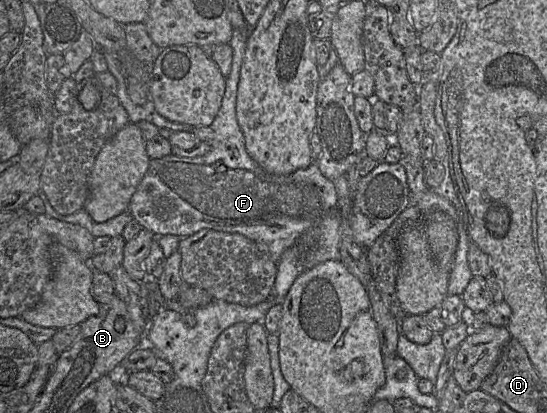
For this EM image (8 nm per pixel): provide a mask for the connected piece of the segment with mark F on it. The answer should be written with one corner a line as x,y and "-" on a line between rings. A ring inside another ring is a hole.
233,29
233,35
229,42
233,50
232,68
230,74
226,78
225,92
221,102
220,109
216,117
214,118
212,124
210,125
210,127
216,133
217,146
211,147
211,150
208,153
200,157
180,157
171,153
162,158
150,159
148,170
145,173
140,184
138,185
136,191
131,197
128,210
132,214
133,218
135,218
143,228
152,231
156,235
156,237
171,234
184,238
191,236
203,229
223,231
227,233
239,233
258,243
268,252
269,256
273,261
278,262
284,251
288,249
290,246
292,246
296,239
302,233
304,233
305,231
310,229
314,224
316,224
326,212
333,209
337,209
338,198
333,182
322,175
318,168
317,162
313,161
307,168
298,169
289,175
276,175
268,173
263,168
261,168
246,151
244,135
241,131
241,128
238,124
236,117
237,89
240,78
240,69
242,66
246,50
246,41
247,38
243,33
241,33
241,31

